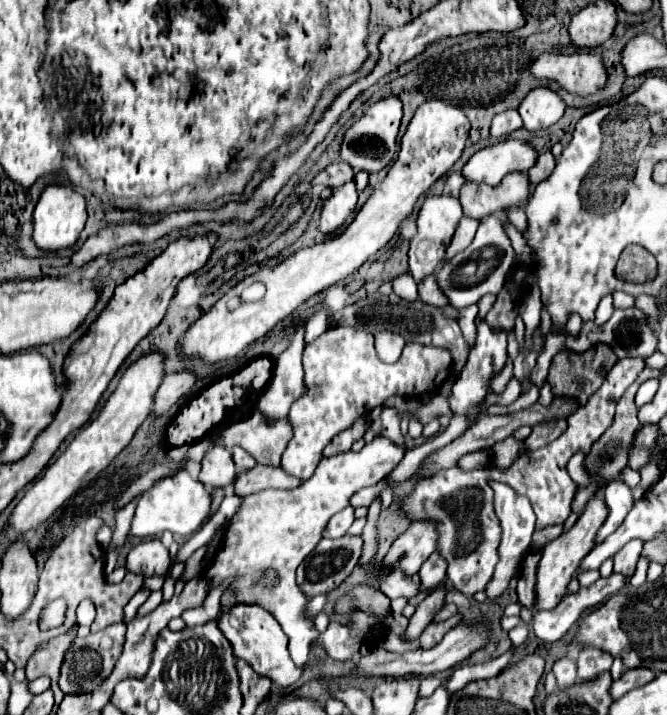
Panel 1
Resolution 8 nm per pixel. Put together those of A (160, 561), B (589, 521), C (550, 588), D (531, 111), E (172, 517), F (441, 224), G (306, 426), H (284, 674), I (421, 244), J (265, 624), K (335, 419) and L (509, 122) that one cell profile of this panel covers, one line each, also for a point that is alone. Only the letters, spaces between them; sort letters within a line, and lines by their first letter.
A
B C
D
E
F I
G K
H J
L

